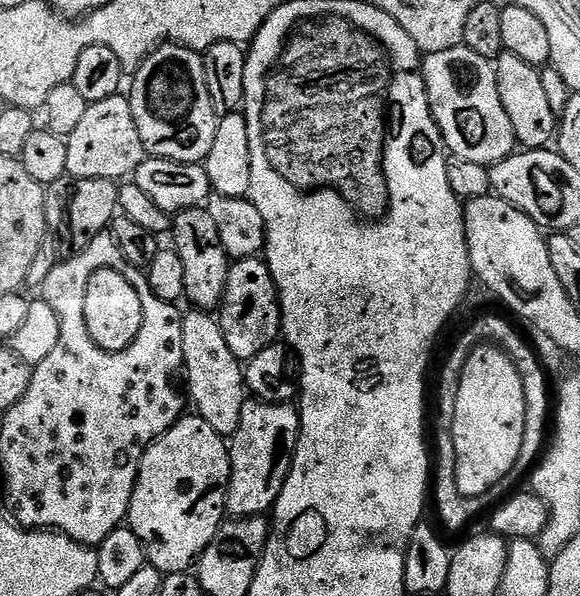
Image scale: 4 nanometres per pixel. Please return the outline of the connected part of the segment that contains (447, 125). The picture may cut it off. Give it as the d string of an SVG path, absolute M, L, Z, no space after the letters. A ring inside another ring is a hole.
M459 46L429 53L422 61L422 77L434 120L449 155L484 165L508 158L516 150L512 121L500 98L498 69L488 58Z

